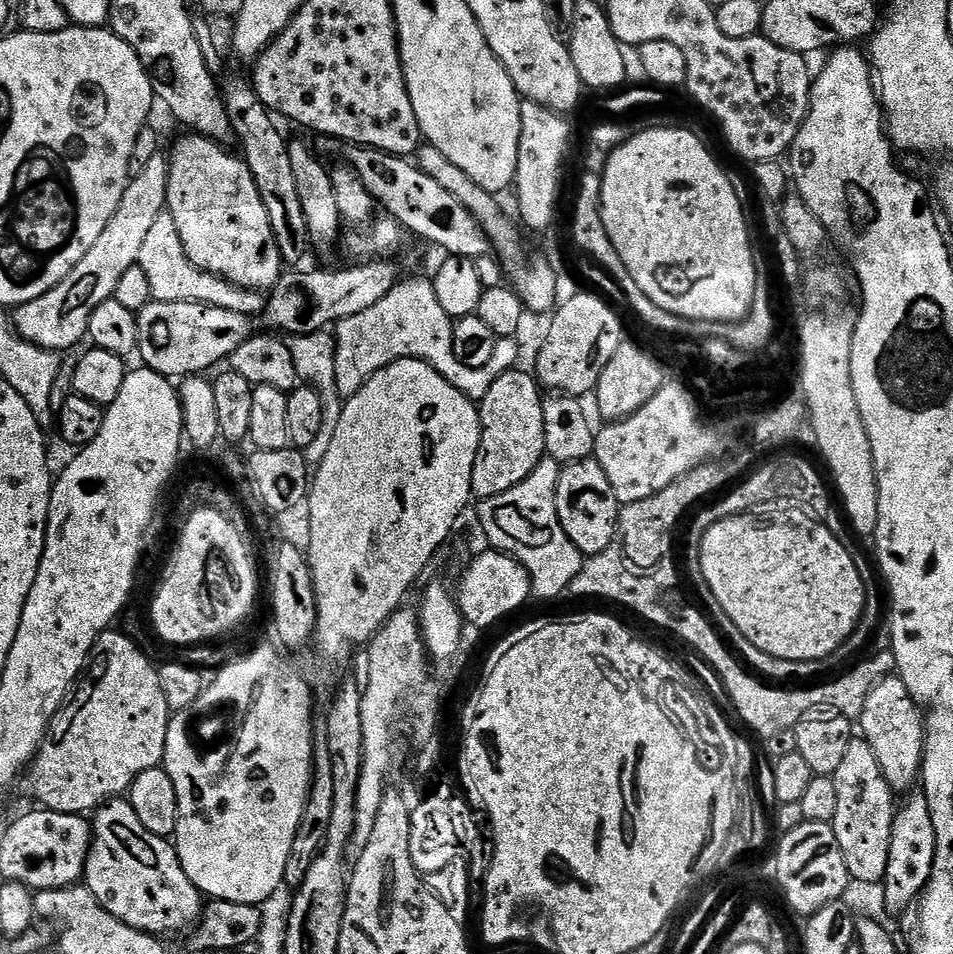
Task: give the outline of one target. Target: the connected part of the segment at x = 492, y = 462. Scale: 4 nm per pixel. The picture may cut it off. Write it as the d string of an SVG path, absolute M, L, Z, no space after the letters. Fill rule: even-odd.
M520 371L502 374L502 378L490 386L490 394L478 402L480 445L472 471L472 495L477 501L506 494L506 490L530 478L534 466L538 466L538 462L546 455L542 389L531 371Z

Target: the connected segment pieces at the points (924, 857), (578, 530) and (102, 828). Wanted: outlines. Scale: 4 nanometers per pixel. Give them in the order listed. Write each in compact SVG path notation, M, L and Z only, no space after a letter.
M913 790L907 793L905 800L908 801L897 807L894 826L890 830L890 862L886 862L886 874L882 881L886 892L886 906L892 914L904 912L911 904L913 907L919 901L934 870L936 835L926 794L922 790Z
M594 458L579 460L561 467L556 491L558 506L558 522L562 522L562 530L566 530L566 538L574 542L574 546L585 557L605 555L617 543L618 525L622 505L610 487L610 478L606 478L606 470Z
M127 799L109 800L91 817L92 843L84 860L83 883L107 912L123 924L153 934L191 929L202 915L202 894L186 878L175 847L142 826Z

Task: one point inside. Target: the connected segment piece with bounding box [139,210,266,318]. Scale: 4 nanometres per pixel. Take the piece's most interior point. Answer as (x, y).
(173, 278)

